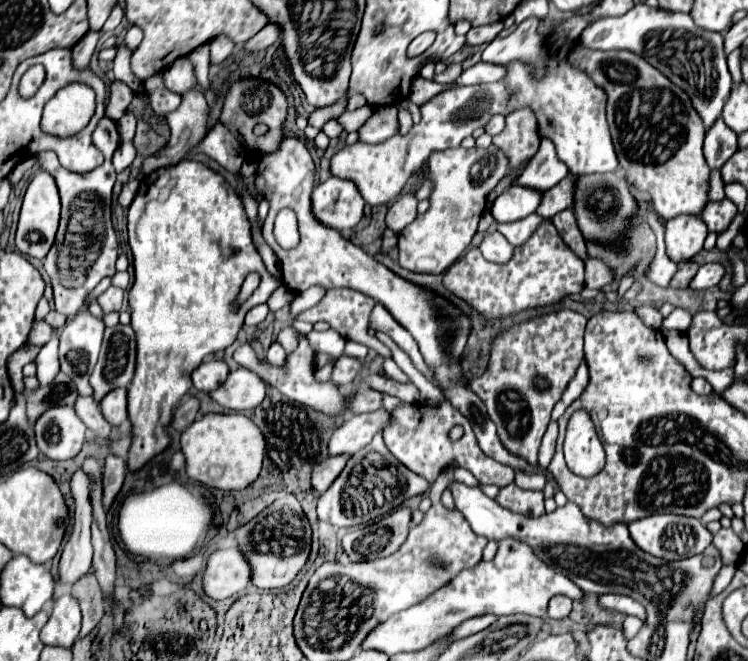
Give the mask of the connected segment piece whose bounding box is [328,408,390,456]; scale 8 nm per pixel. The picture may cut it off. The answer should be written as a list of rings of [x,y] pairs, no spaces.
[[[380,408],[368,414],[354,414],[346,418],[332,434],[328,452],[334,454],[356,454],[368,446],[378,430],[384,430],[390,424],[390,412]]]

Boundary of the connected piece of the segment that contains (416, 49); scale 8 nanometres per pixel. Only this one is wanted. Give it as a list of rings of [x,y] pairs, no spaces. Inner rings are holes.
[[[422,32],[414,42],[410,42],[408,54],[410,56],[418,56],[418,54],[426,52],[426,48],[434,42],[434,38],[436,38],[436,32]]]

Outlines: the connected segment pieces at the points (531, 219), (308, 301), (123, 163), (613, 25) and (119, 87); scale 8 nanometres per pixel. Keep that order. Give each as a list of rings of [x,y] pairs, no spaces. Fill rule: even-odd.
[[[530,214],[518,222],[510,222],[510,224],[498,224],[496,230],[512,244],[512,246],[522,246],[534,232],[536,228],[542,224],[542,216],[538,214]]]
[[[314,286],[314,288],[308,288],[306,292],[300,292],[298,296],[294,296],[294,300],[290,302],[290,316],[292,318],[298,318],[298,314],[302,314],[304,310],[308,310],[310,306],[314,306],[322,296],[324,296],[324,288],[320,286]]]
[[[132,142],[120,144],[120,146],[118,146],[118,150],[114,152],[114,160],[112,160],[112,162],[114,162],[116,172],[126,170],[126,168],[132,164],[134,156],[136,156],[136,150],[134,150],[134,144],[132,144]]]
[[[636,4],[624,16],[604,18],[594,22],[594,26],[588,26],[580,42],[592,50],[628,50],[642,56],[664,76],[668,76],[676,86],[686,90],[686,94],[690,94],[694,108],[702,116],[706,128],[710,128],[722,114],[722,106],[732,90],[722,34],[698,28],[692,22],[690,14],[672,14],[660,8],[650,8],[646,4]]]
[[[118,80],[110,84],[110,96],[108,96],[108,104],[106,104],[106,116],[110,120],[120,120],[120,116],[126,112],[126,108],[130,106],[134,98],[134,92],[128,84]]]

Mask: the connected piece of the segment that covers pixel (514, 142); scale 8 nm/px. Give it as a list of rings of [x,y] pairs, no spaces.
[[[518,110],[506,116],[506,128],[502,134],[494,136],[494,146],[498,146],[508,158],[508,174],[530,160],[540,146],[534,114],[530,110]]]

